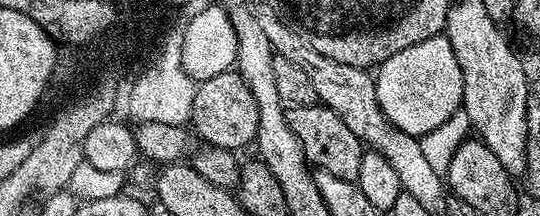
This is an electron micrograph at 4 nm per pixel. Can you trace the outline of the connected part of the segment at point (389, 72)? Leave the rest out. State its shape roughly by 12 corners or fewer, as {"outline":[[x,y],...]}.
{"outline":[[428,38],[375,70],[394,124],[462,109],[463,72],[449,39]]}

